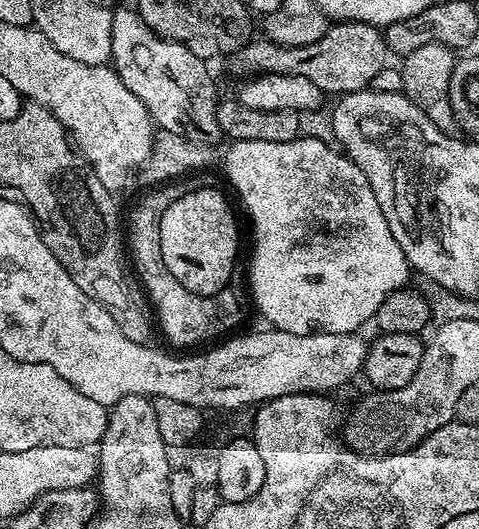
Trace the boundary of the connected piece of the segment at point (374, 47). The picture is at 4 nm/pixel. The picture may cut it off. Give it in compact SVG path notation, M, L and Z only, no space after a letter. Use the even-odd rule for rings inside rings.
M343 20L331 23L324 38L320 38L320 42L308 42L308 46L285 48L265 38L251 39L250 43L233 53L232 61L235 70L243 72L241 75L246 78L264 72L300 74L300 78L308 78L308 82L320 86L324 94L349 94L369 89L372 78L388 67L386 56L388 49L383 29L373 28L364 22Z

